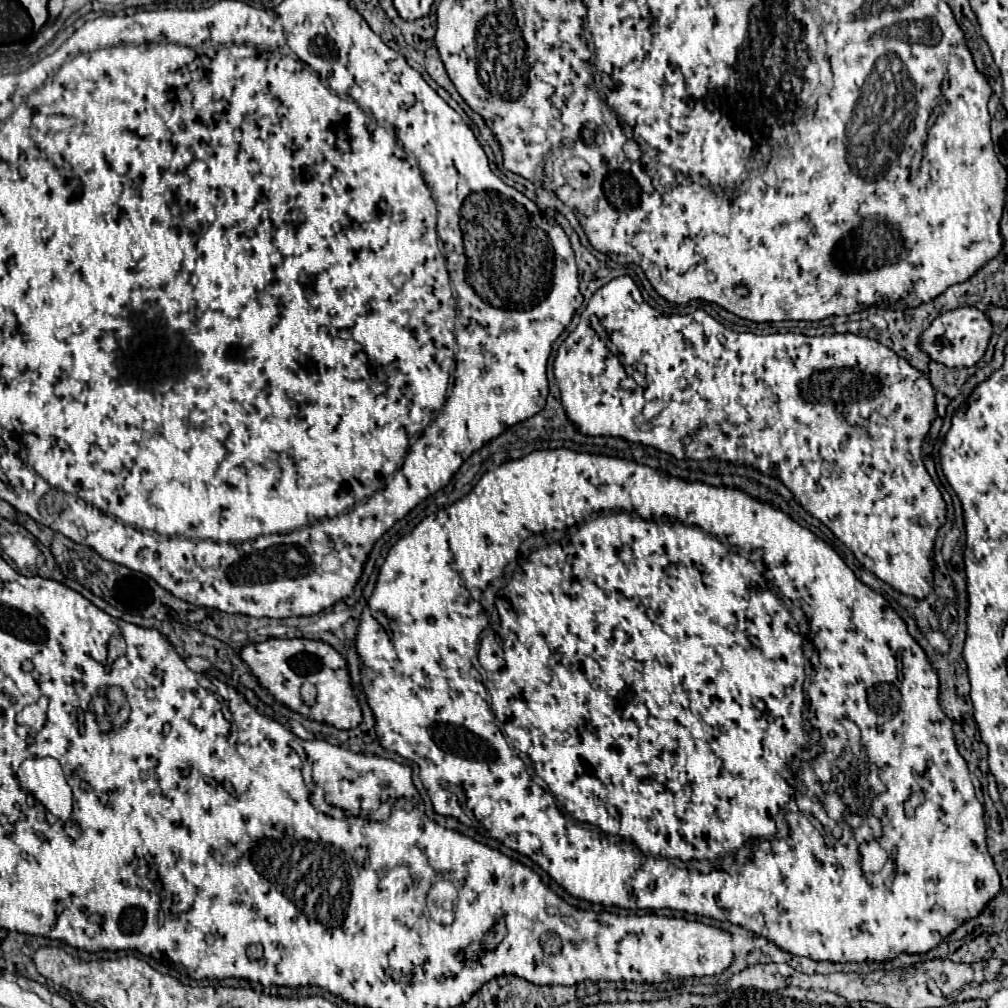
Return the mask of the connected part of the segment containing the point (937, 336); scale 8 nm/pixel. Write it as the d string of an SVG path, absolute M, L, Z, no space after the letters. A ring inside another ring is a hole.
M957 308L957 310L949 310L945 314L937 316L931 322L931 326L921 334L919 346L933 362L945 364L947 368L975 366L987 350L991 330L993 330L993 326L985 318L983 312L979 312L975 308ZM941 336L943 336L943 340L941 340Z

